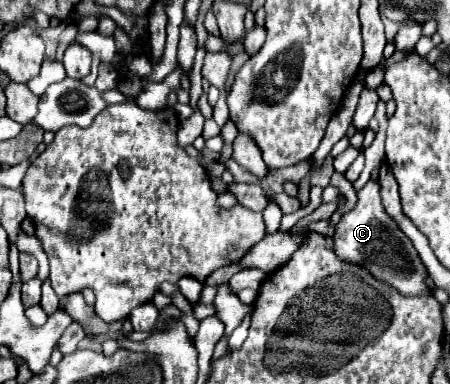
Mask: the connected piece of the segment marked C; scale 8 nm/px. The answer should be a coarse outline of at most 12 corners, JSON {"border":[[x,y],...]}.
{"border":[[378,181],[334,237],[342,261],[402,295],[428,291],[412,241],[384,213]]}

